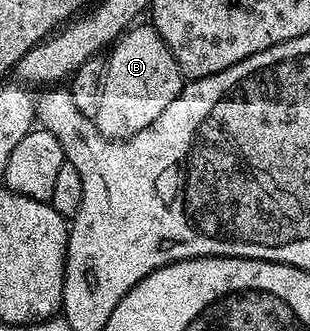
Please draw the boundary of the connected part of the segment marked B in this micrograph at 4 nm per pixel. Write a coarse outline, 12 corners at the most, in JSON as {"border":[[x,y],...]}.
{"border":[[153,26],[109,48],[94,125],[127,139],[182,91]]}

